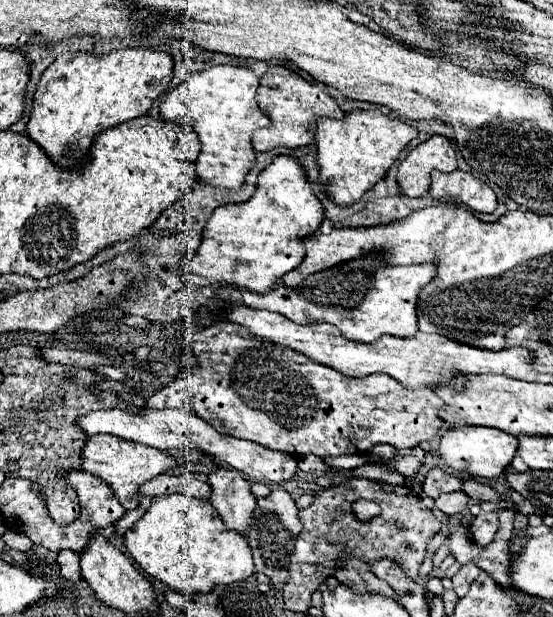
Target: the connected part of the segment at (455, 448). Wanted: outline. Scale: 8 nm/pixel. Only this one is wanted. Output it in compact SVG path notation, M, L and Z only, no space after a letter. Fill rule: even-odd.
M461 426L461 428L445 430L439 452L441 452L443 462L447 466L451 466L453 470L495 480L505 472L505 468L509 468L515 452L517 452L517 446L519 446L517 438L511 434L503 434L501 430L479 428L479 426Z

